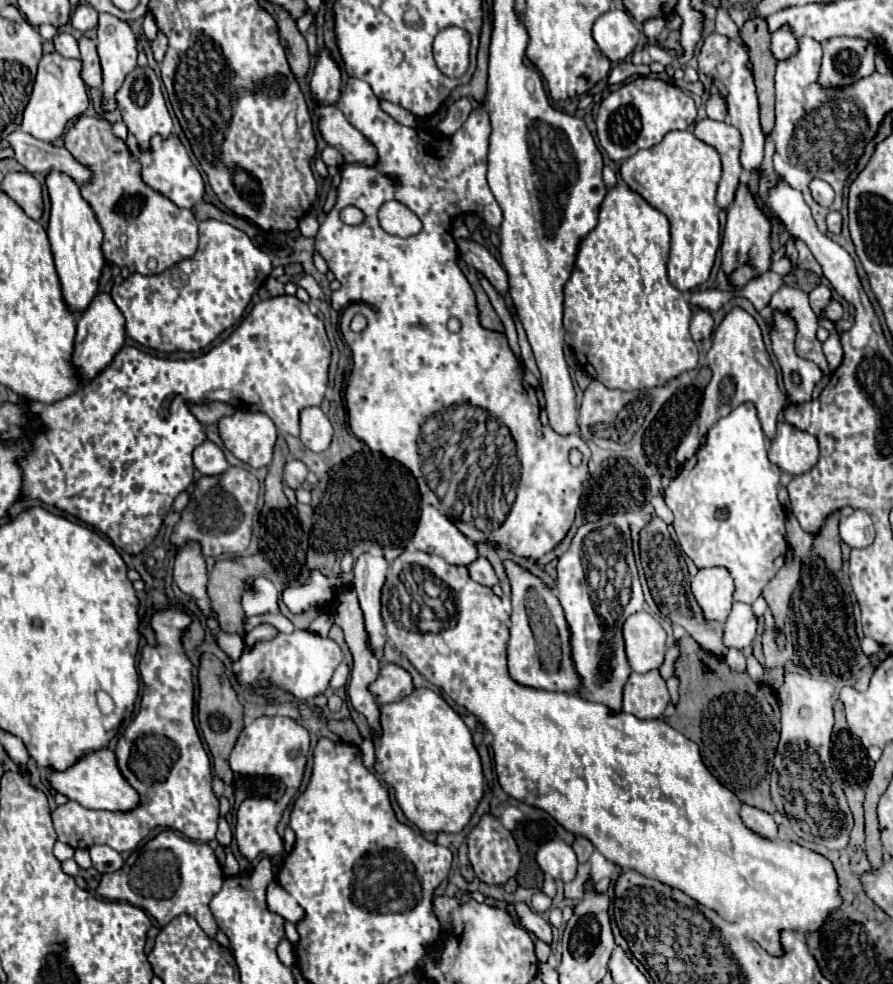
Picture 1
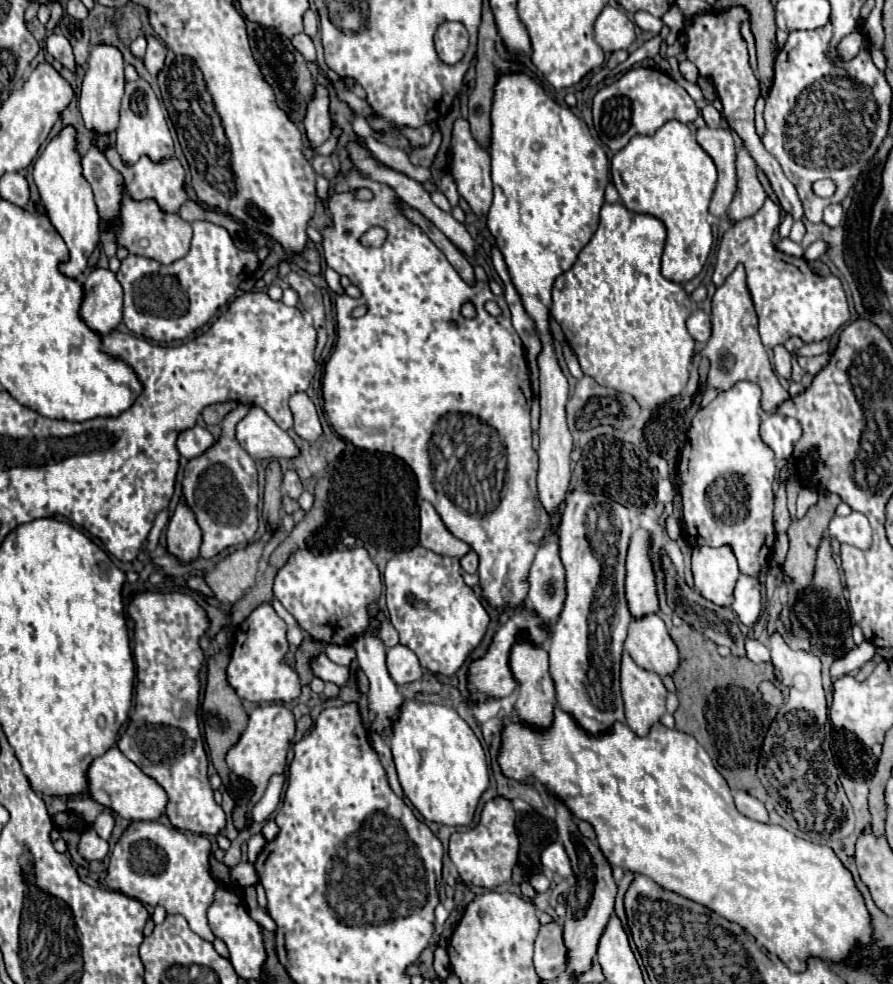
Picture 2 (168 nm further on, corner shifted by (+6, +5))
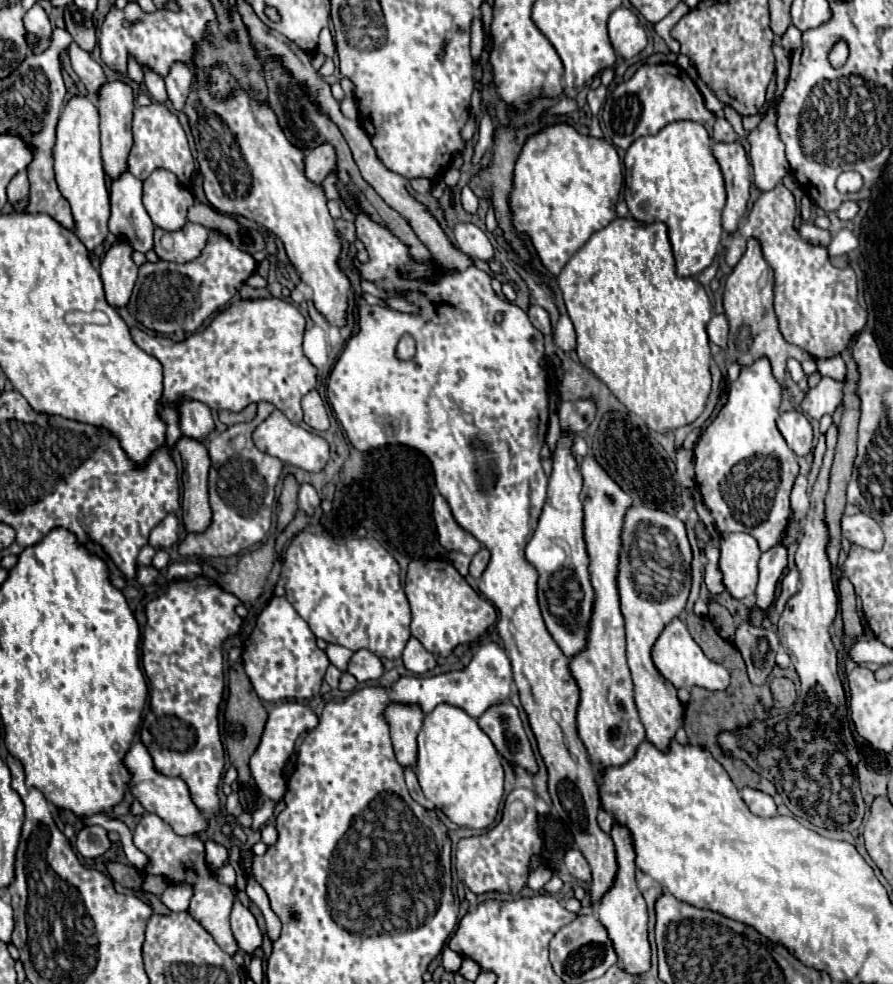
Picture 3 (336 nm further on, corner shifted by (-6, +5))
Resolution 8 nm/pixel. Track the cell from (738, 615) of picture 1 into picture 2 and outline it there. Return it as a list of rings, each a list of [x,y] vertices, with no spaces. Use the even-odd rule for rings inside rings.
[[[751,575],[739,577],[735,587],[735,601],[731,607],[743,625],[753,627],[761,613],[761,583],[757,581],[757,577]]]

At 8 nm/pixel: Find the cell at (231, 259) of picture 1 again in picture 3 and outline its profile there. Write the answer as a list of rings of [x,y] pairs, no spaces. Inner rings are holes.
[[[209,231],[209,241],[203,253],[189,263],[143,263],[139,267],[137,283],[127,305],[127,311],[147,329],[157,333],[195,333],[207,317],[217,309],[227,305],[231,297],[241,289],[241,285],[255,273],[257,261],[251,253],[237,249],[225,233]]]

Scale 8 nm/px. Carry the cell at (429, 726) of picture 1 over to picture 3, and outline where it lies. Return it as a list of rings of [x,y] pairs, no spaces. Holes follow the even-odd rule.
[[[437,705],[431,713],[425,715],[423,727],[417,735],[417,763],[415,763],[415,773],[419,779],[419,785],[425,793],[425,797],[435,803],[437,809],[441,809],[453,823],[469,829],[485,829],[493,823],[501,797],[503,797],[503,765],[501,757],[495,749],[495,745],[489,741],[485,731],[479,727],[477,719],[469,717],[463,709],[453,707],[453,705]]]

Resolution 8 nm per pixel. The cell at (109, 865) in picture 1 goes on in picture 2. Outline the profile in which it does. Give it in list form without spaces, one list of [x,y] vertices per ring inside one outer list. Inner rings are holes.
[[[87,827],[85,833],[81,833],[77,851],[87,861],[101,861],[109,853],[109,845],[105,839],[101,839],[93,827]]]

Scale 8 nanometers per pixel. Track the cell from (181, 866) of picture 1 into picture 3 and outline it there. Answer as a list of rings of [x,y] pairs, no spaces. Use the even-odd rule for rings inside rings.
[[[151,813],[143,815],[141,821],[137,823],[137,827],[133,831],[133,843],[149,859],[141,871],[143,875],[159,875],[173,885],[187,883],[193,887],[193,897],[191,897],[187,911],[191,913],[191,917],[197,923],[201,923],[211,933],[211,937],[217,941],[217,945],[223,951],[233,955],[239,949],[233,939],[231,927],[229,927],[229,913],[231,913],[235,895],[231,893],[231,889],[227,885],[219,883],[215,879],[213,871],[209,869],[209,865],[205,861],[205,843],[197,835],[189,835],[189,837],[177,835],[161,817],[151,815]]]

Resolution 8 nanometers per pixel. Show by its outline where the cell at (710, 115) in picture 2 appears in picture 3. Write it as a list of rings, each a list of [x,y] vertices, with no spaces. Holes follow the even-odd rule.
[[[717,117],[717,119],[715,119],[713,137],[715,137],[715,141],[735,141],[735,139],[737,139],[731,123],[729,123],[725,117]]]

